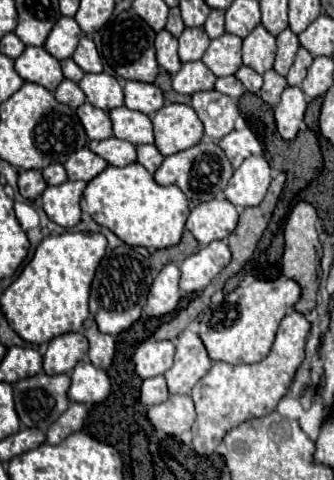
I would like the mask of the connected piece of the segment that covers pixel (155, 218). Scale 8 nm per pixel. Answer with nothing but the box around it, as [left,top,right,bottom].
[81,163,189,249]

